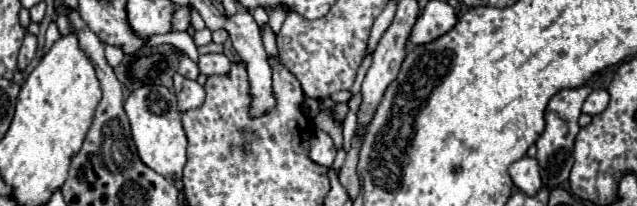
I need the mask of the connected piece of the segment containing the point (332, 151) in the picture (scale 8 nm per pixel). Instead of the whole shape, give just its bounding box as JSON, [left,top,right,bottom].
[310,130,336,166]

